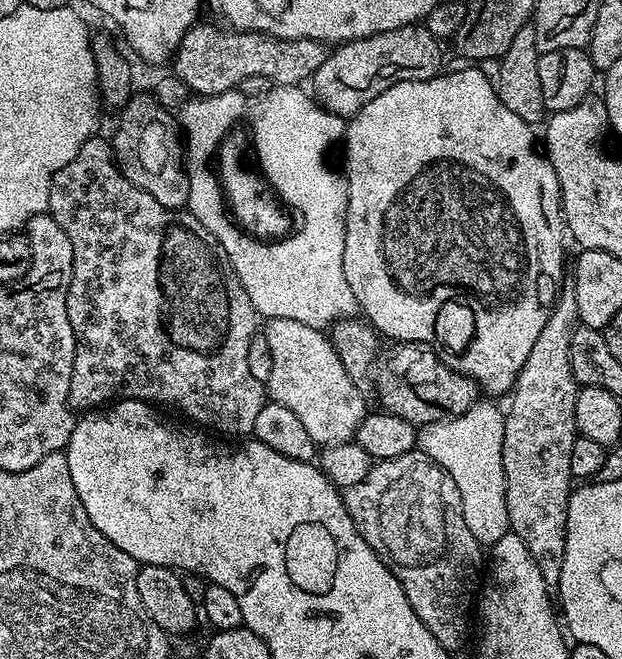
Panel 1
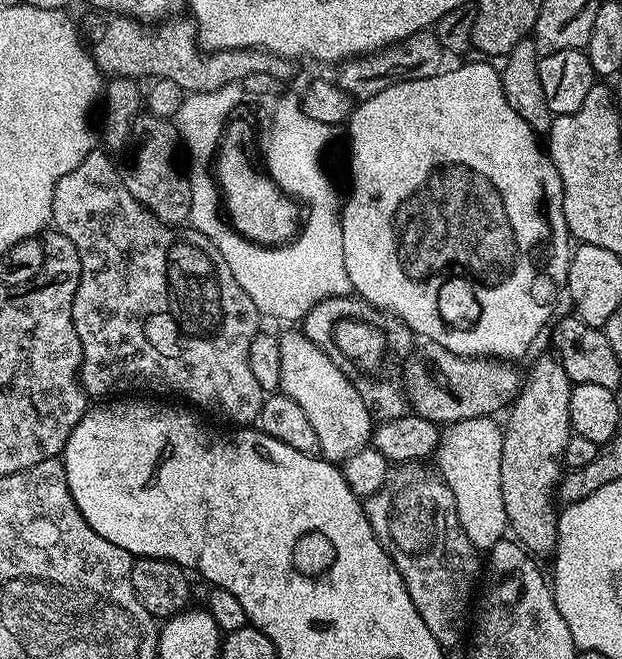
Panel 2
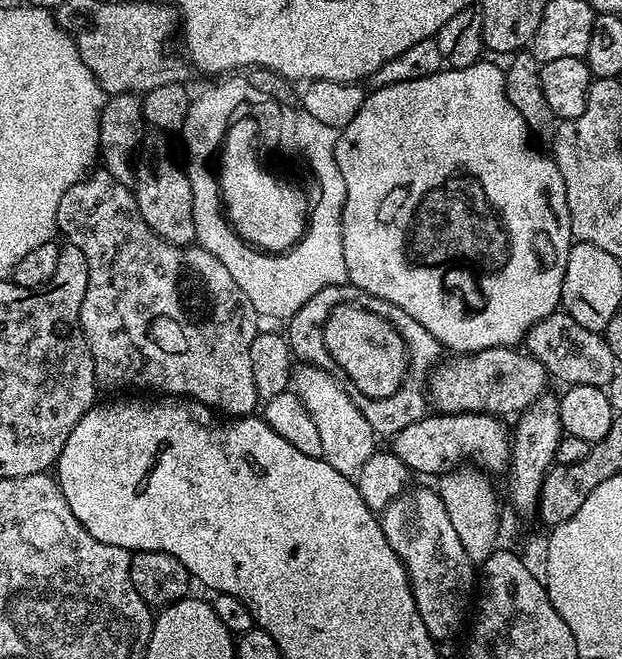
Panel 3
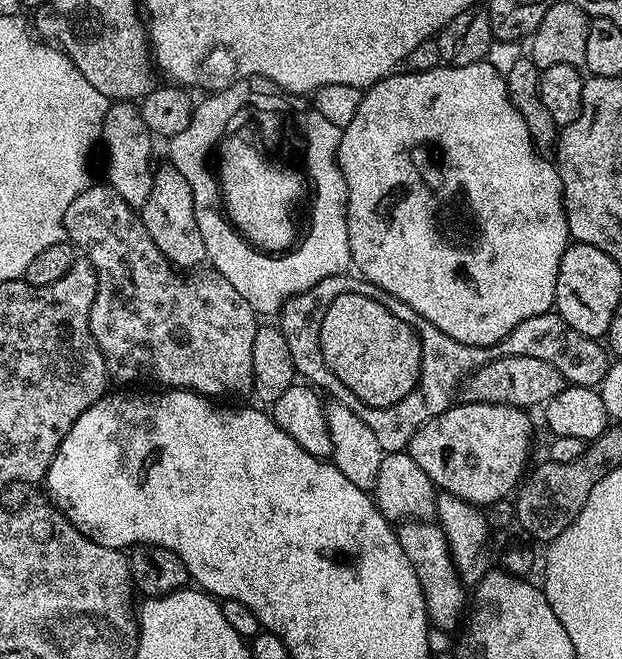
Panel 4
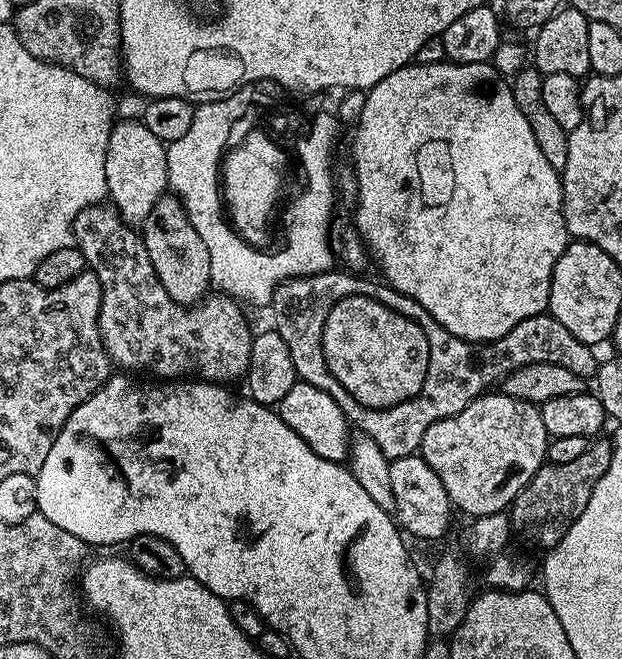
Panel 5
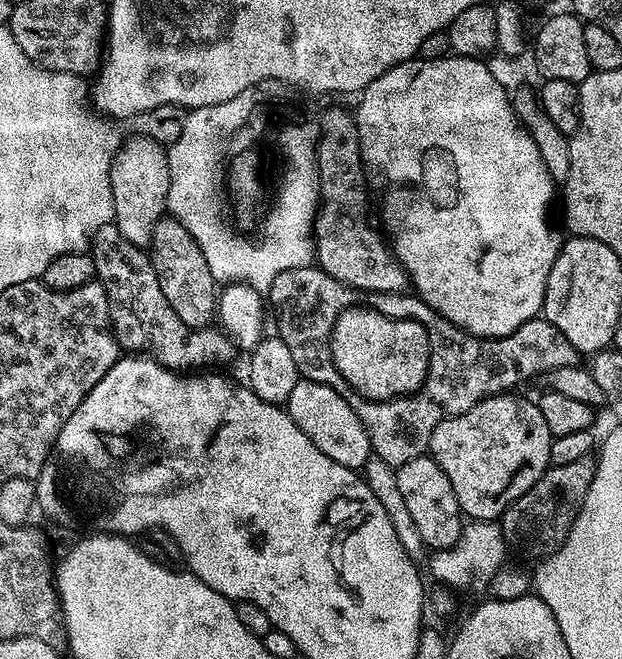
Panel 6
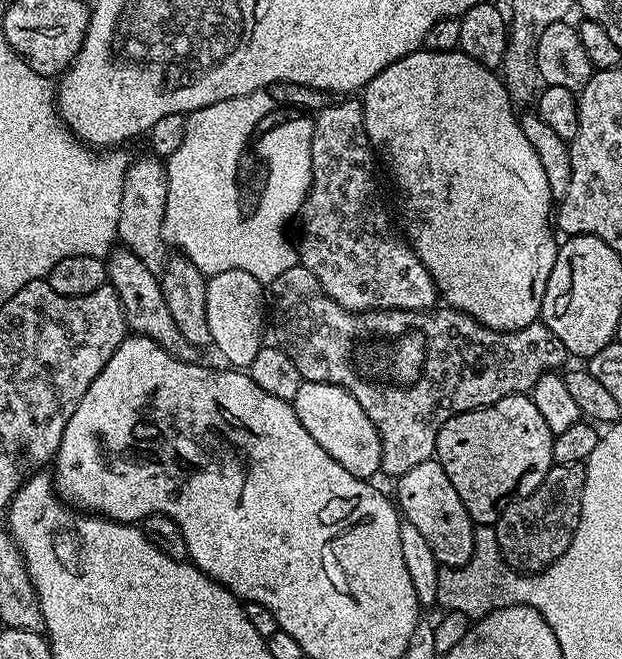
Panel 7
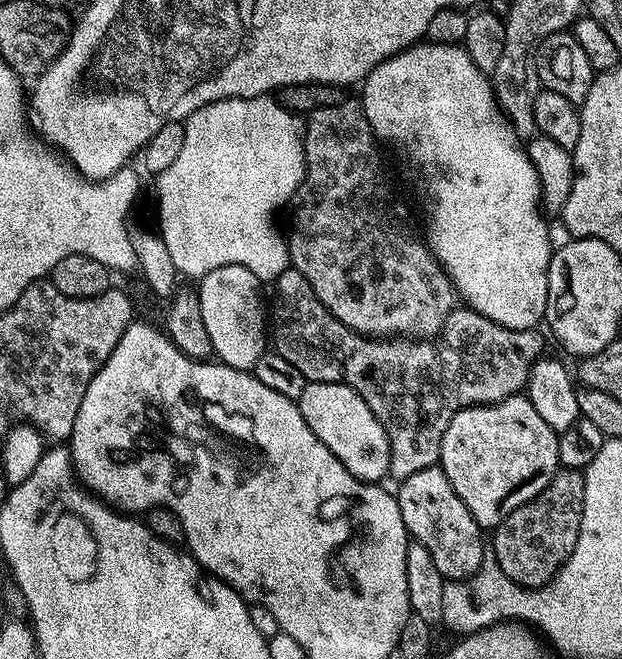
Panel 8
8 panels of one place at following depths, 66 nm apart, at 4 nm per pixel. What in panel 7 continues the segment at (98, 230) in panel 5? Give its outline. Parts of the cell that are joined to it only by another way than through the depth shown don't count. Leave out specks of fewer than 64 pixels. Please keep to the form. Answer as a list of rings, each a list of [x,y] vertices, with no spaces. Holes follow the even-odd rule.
[[[120,246],[107,257],[108,283],[114,286],[118,298],[122,302],[124,319],[128,321],[129,329],[137,336],[145,336],[158,342],[160,348],[171,352],[174,356],[183,357],[184,351],[189,351],[190,345],[186,338],[174,326],[174,318],[170,318],[170,310],[166,310],[166,298],[160,289],[157,273],[146,270],[142,262],[127,248]]]

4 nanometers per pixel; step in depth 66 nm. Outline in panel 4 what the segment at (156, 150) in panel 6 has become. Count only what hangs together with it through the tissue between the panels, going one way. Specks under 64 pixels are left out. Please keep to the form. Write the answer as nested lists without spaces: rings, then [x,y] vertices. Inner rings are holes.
[[[118,100],[109,103],[106,118],[102,124],[102,152],[108,159],[106,182],[129,206],[137,210],[144,207],[146,198],[150,198],[154,163],[152,164],[152,142],[154,135],[143,121],[139,107],[130,100]]]

